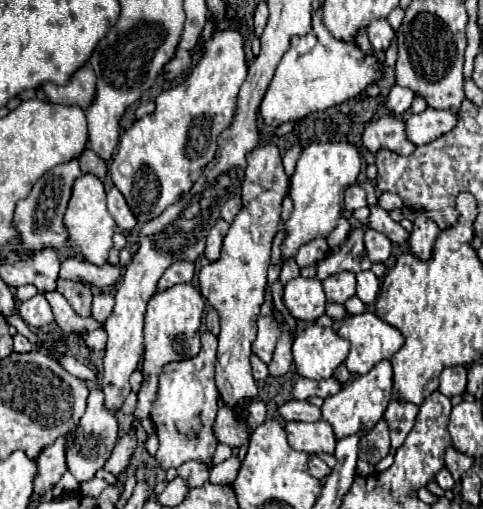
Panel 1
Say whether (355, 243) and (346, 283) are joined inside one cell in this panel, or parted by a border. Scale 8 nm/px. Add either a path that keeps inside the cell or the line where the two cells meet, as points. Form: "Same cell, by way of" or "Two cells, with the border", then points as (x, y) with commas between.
Two cells, with the border (322, 281), (326, 280), (328, 276), (332, 276), (332, 274), (339, 274), (344, 270), (353, 272), (356, 275)

